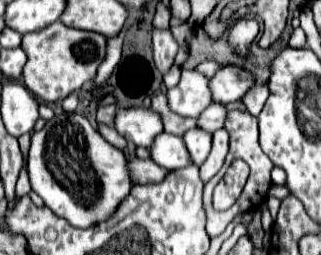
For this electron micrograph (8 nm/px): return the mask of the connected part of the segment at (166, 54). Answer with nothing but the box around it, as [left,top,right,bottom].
[153,28,179,74]

